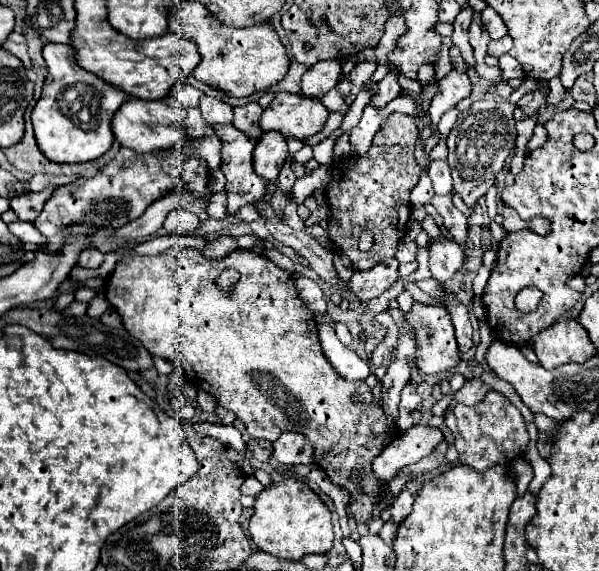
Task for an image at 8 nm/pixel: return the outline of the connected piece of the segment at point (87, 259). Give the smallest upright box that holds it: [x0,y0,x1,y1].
[78,248,104,268]

